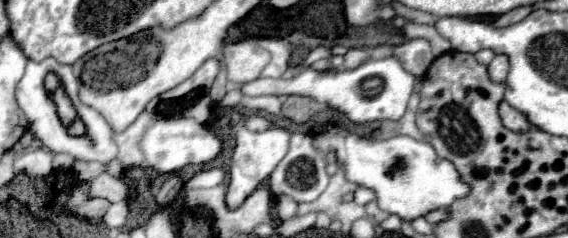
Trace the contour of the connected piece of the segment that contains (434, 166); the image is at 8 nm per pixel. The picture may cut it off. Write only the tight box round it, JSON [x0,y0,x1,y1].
[313,126,471,220]

